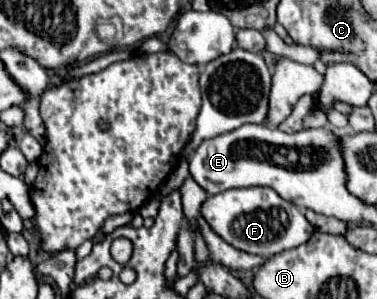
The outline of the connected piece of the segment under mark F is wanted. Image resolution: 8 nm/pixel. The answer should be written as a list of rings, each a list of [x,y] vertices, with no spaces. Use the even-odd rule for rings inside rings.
[[[260,186],[234,188],[228,192],[220,192],[216,196],[208,196],[202,208],[202,216],[212,226],[212,230],[218,236],[222,236],[228,244],[242,252],[264,258],[306,244],[314,232],[312,224],[304,218],[304,214],[300,214],[300,210],[294,204],[282,200],[270,188]]]

